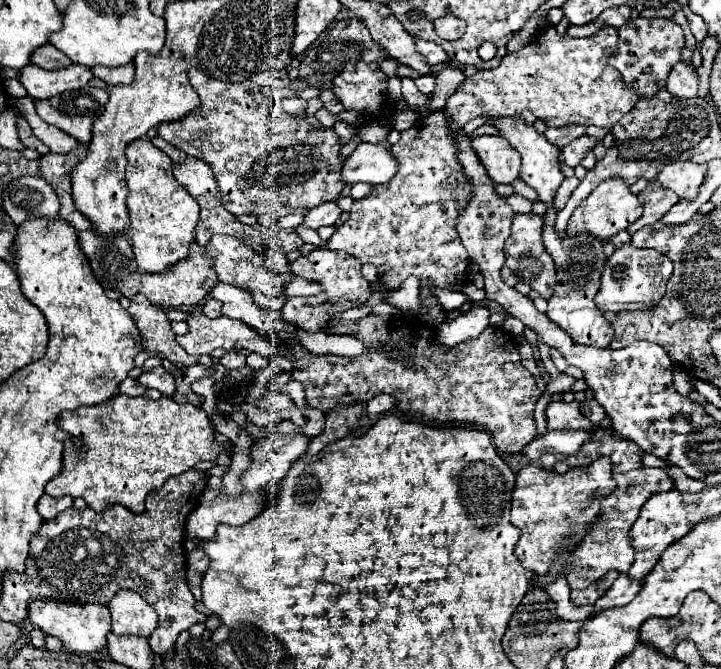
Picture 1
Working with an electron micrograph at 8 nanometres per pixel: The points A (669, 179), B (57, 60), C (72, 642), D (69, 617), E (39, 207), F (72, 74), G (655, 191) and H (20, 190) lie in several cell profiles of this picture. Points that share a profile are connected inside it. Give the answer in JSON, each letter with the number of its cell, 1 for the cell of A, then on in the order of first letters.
{"A":1,"B":2,"C":3,"D":3,"E":4,"F":5,"G":6,"H":4}

